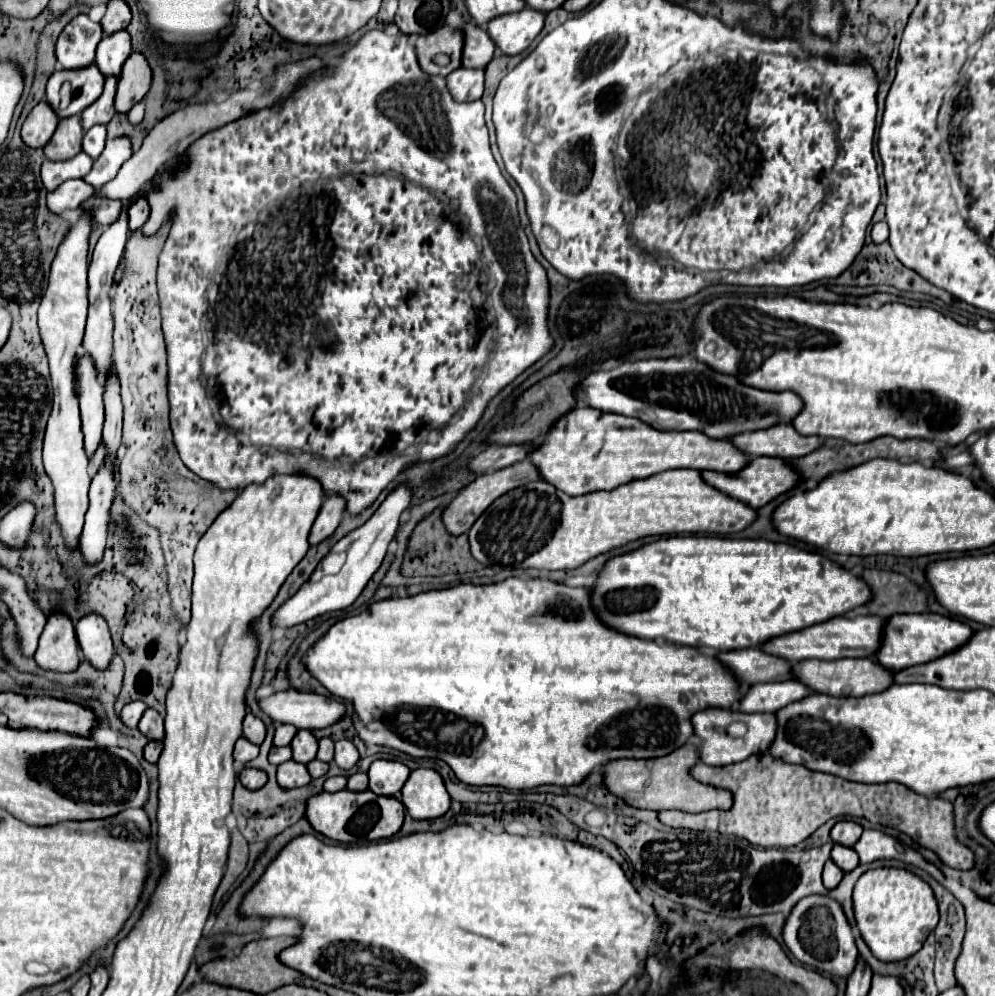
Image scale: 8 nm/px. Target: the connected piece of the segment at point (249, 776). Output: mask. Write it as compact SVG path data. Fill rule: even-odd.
M243 768L239 780L241 780L241 784L243 784L245 788L257 790L257 788L261 788L261 786L265 784L267 774L265 774L263 770L257 770L257 768Z

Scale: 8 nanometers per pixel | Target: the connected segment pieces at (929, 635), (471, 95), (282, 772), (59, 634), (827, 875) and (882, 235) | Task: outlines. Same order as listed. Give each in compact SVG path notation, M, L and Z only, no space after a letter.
M899 614L889 618L885 624L883 646L877 652L877 662L895 670L911 668L913 664L925 664L925 660L937 660L937 656L945 656L945 652L951 652L957 648L957 644L965 644L969 636L973 636L969 624L941 614Z
M457 68L447 76L447 88L457 102L473 102L483 96L483 70Z
M289 760L277 768L277 782L281 788L299 788L299 786L309 784L311 776L305 764Z
M55 610L53 616L47 616L47 624L39 636L39 648L35 652L35 660L41 668L55 670L55 672L73 672L77 668L77 664L79 664L79 642L75 638L73 622L69 620L69 616L65 616L65 612Z
M829 858L825 862L825 868L823 868L823 884L827 890L833 890L843 878L843 872L837 868L837 864L833 864L833 860Z
M877 222L877 224L873 224L873 228L871 228L871 238L873 238L873 242L877 242L877 244L885 242L885 240L889 238L887 222Z

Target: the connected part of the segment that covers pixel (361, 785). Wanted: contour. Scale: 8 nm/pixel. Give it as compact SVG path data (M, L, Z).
M357 772L357 774L349 776L347 788L349 788L349 790L353 790L353 792L363 792L363 790L367 790L367 774Z

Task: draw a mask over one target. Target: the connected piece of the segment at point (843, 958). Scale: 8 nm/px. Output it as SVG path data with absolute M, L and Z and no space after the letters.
M825 894L805 896L795 904L793 912L783 924L783 942L801 964L815 968L821 974L849 976L855 968L857 946L847 916L835 898L829 898Z

